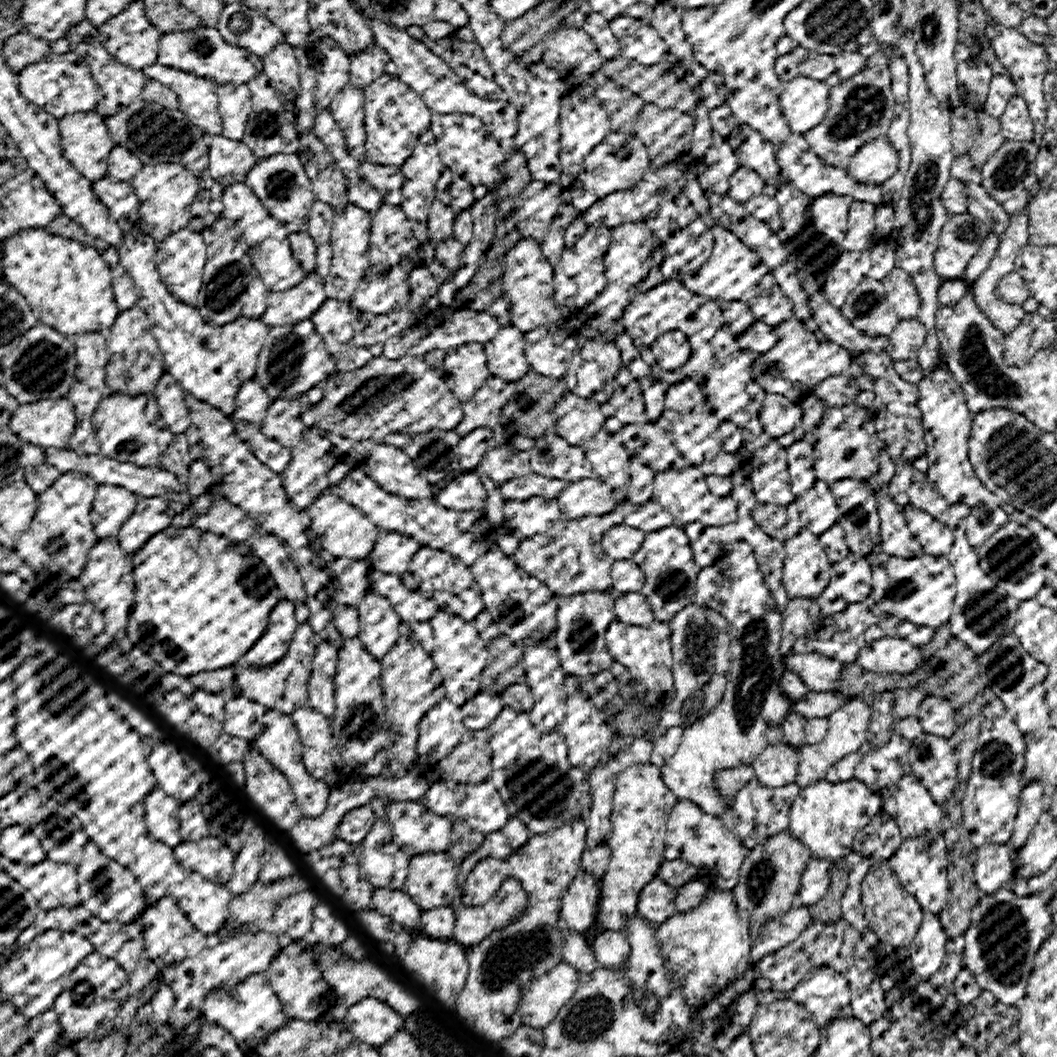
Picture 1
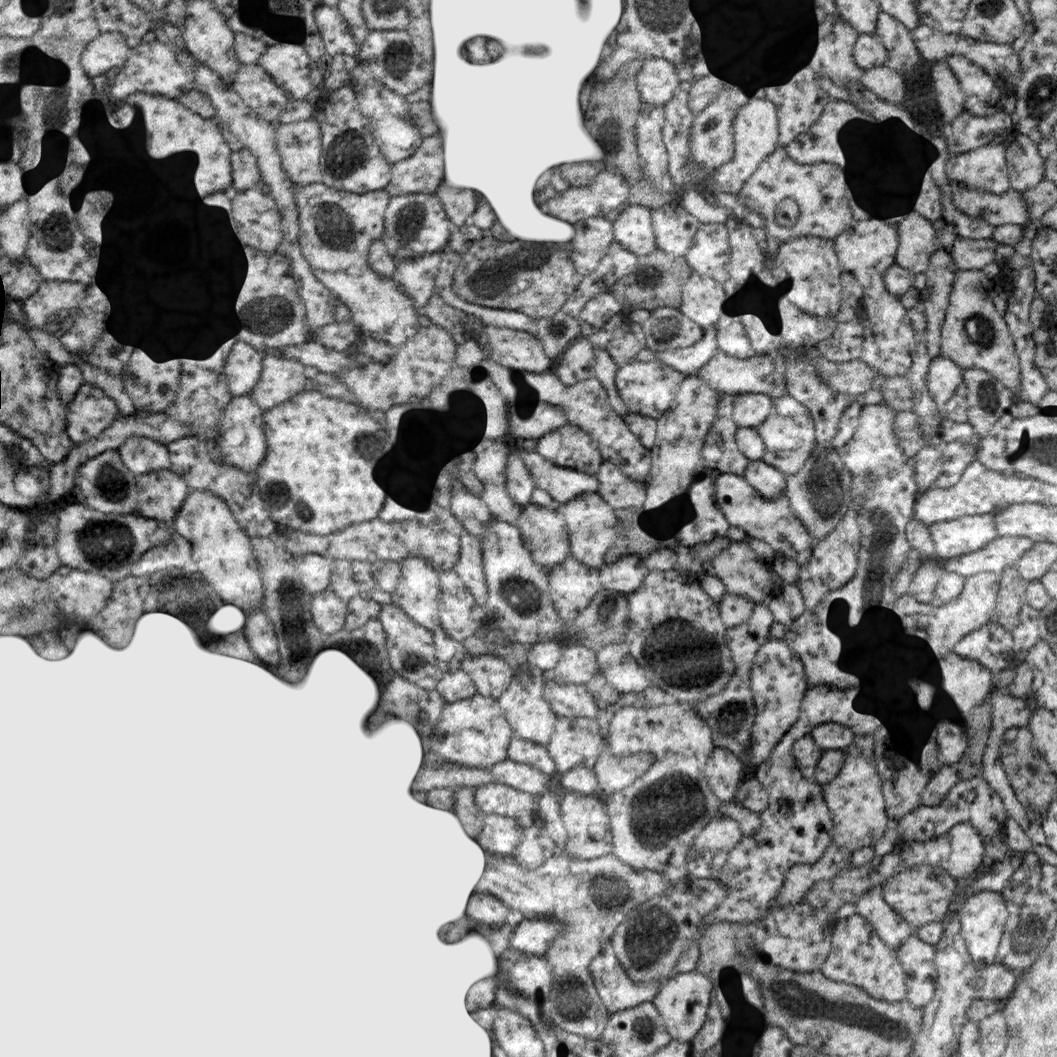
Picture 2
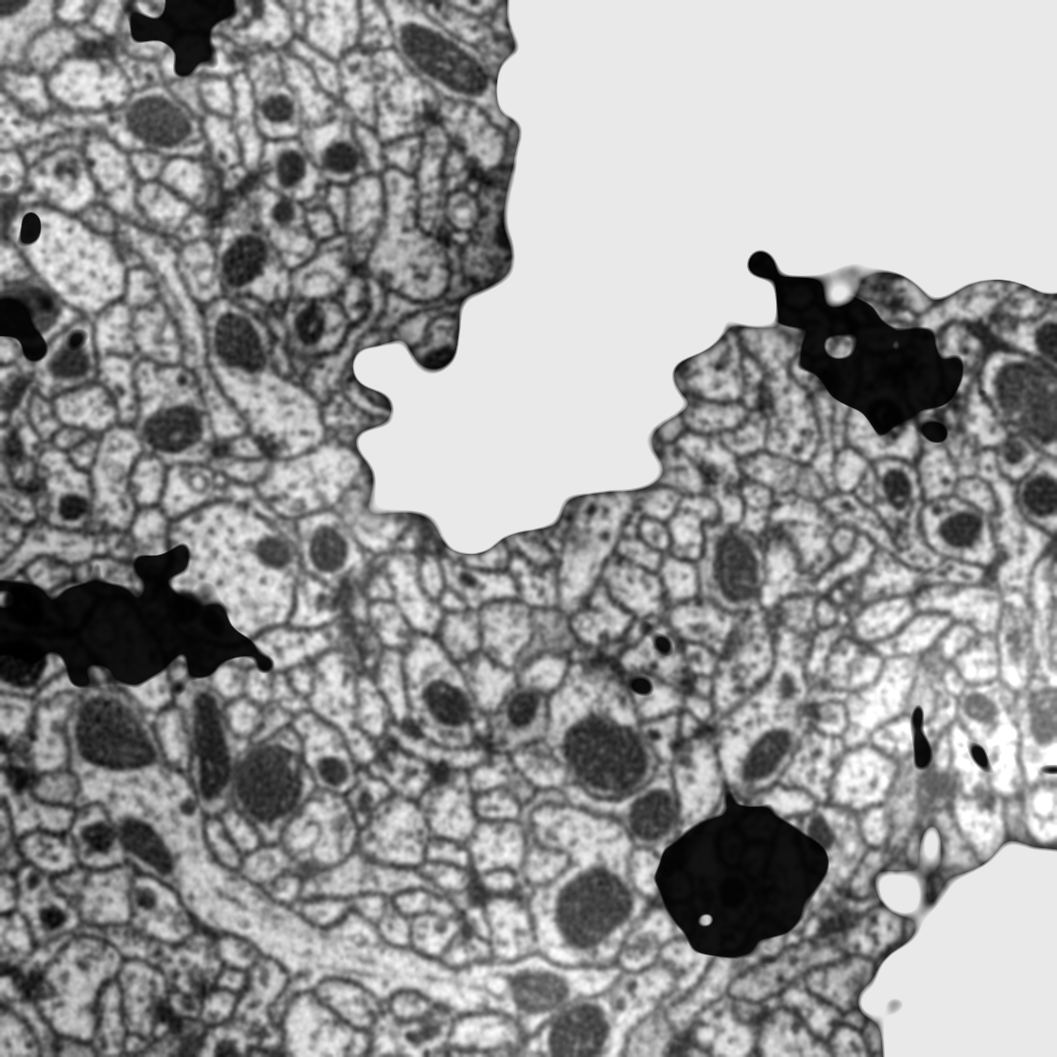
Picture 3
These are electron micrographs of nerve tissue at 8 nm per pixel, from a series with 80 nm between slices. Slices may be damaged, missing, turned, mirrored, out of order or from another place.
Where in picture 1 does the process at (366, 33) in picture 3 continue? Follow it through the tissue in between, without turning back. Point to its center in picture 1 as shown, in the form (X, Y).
(367, 66)

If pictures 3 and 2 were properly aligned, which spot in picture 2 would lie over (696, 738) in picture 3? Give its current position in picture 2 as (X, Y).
(775, 646)

